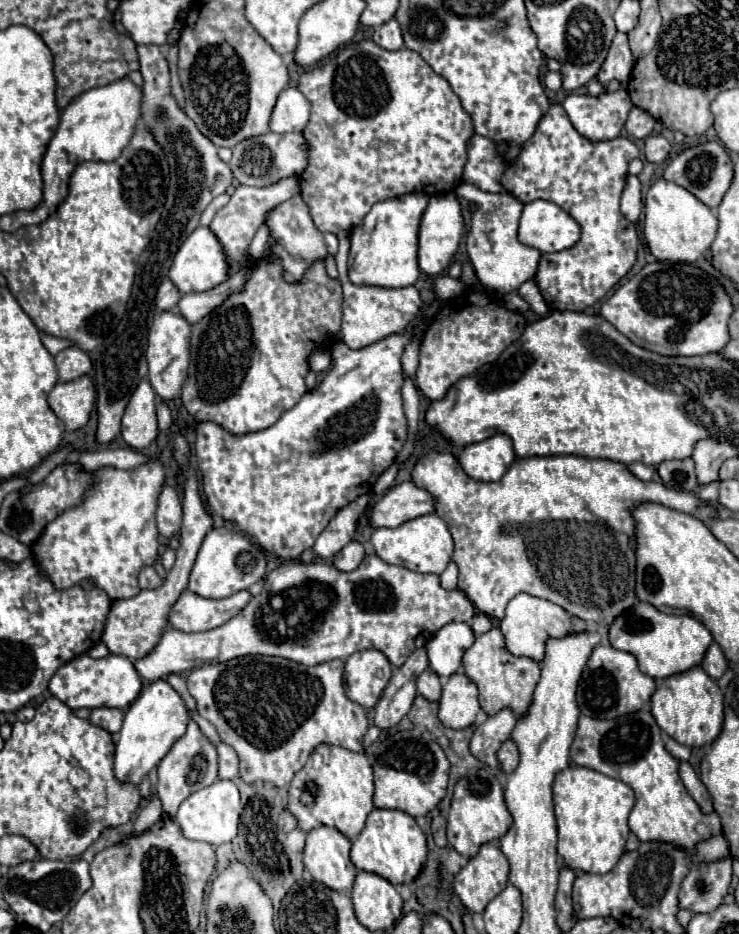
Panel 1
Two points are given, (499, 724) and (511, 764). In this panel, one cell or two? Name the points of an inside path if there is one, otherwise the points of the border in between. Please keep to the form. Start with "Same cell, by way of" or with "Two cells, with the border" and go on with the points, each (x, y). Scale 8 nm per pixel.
Two cells, with the border (500, 769), (500, 762), (497, 758), (496, 753), (499, 751), (499, 748), (501, 748), (501, 746), (505, 742), (507, 742), (507, 740), (511, 739)

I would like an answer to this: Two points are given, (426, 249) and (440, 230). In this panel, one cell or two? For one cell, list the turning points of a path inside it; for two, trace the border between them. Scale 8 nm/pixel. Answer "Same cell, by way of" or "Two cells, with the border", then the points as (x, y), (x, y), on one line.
Same cell, by way of (423, 238)

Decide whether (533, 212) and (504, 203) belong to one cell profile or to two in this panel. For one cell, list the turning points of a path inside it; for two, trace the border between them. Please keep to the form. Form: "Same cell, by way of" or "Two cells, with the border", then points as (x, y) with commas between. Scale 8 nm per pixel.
Two cells, with the border (524, 205), (517, 230), (519, 242), (522, 242), (523, 244), (525, 244), (525, 246), (535, 248), (535, 250), (539, 250), (539, 252), (542, 253)

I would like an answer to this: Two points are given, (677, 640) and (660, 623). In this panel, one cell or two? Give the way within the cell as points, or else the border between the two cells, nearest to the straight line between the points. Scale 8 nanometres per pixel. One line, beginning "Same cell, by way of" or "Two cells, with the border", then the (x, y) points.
Same cell, by way of (666, 636)

